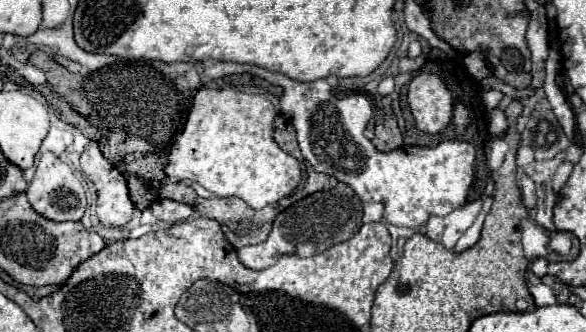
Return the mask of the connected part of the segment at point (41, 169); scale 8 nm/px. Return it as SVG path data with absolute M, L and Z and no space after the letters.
M53 153L41 155L41 159L37 163L35 177L29 183L25 195L31 203L31 207L51 221L79 221L83 217L83 211L87 205L85 203L85 189L83 189L81 181L75 177L71 167L67 163L63 163L59 157L55 157Z

